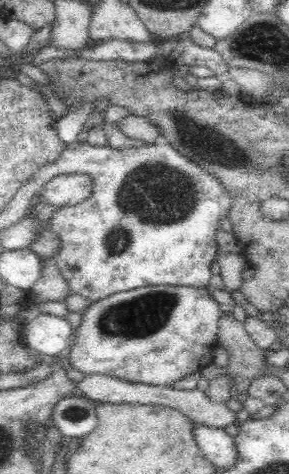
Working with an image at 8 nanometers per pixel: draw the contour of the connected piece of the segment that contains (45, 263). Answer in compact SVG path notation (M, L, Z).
M42 258L39 277L31 287L37 295L36 303L47 300L61 300L71 294L68 285L52 258Z

